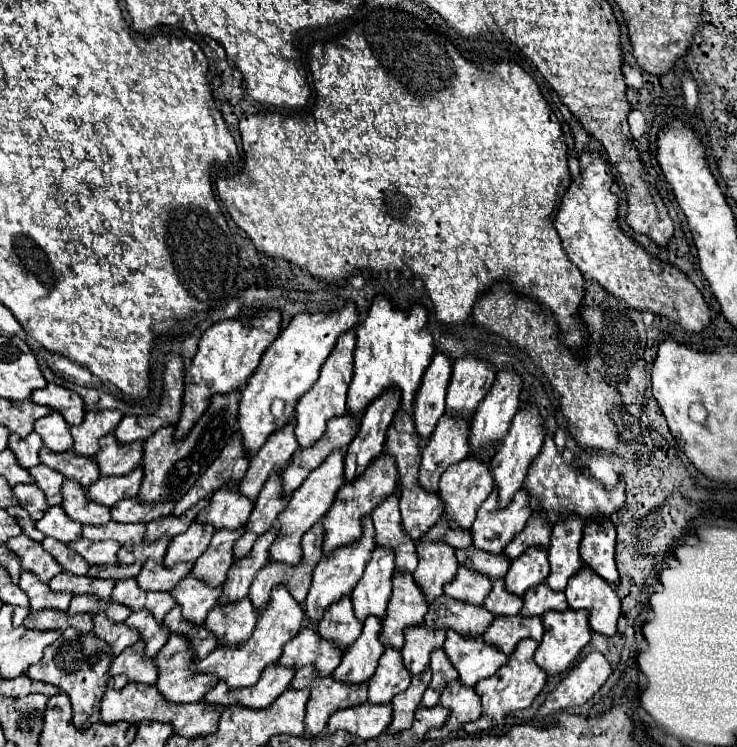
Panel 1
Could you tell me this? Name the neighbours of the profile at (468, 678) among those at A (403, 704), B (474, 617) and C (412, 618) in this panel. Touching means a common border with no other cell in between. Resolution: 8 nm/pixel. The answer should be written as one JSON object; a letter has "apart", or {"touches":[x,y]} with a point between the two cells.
{"A":"apart","B":{"touches":[463,633]},"C":"apart"}

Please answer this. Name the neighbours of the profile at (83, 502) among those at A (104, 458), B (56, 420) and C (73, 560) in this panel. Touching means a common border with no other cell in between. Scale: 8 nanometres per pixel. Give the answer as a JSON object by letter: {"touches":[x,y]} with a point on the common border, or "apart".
{"A":"apart","B":"apart","C":"apart"}

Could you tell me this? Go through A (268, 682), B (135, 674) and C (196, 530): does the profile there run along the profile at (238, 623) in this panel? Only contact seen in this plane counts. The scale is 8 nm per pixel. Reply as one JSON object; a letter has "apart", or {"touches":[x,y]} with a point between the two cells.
{"A":"apart","B":"apart","C":"apart"}

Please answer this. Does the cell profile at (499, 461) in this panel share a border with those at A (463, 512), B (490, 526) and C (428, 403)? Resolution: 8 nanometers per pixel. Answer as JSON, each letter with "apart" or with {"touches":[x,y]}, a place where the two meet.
{"A":{"touches":[491,474]},"B":{"touches":[511,497]},"C":"apart"}

